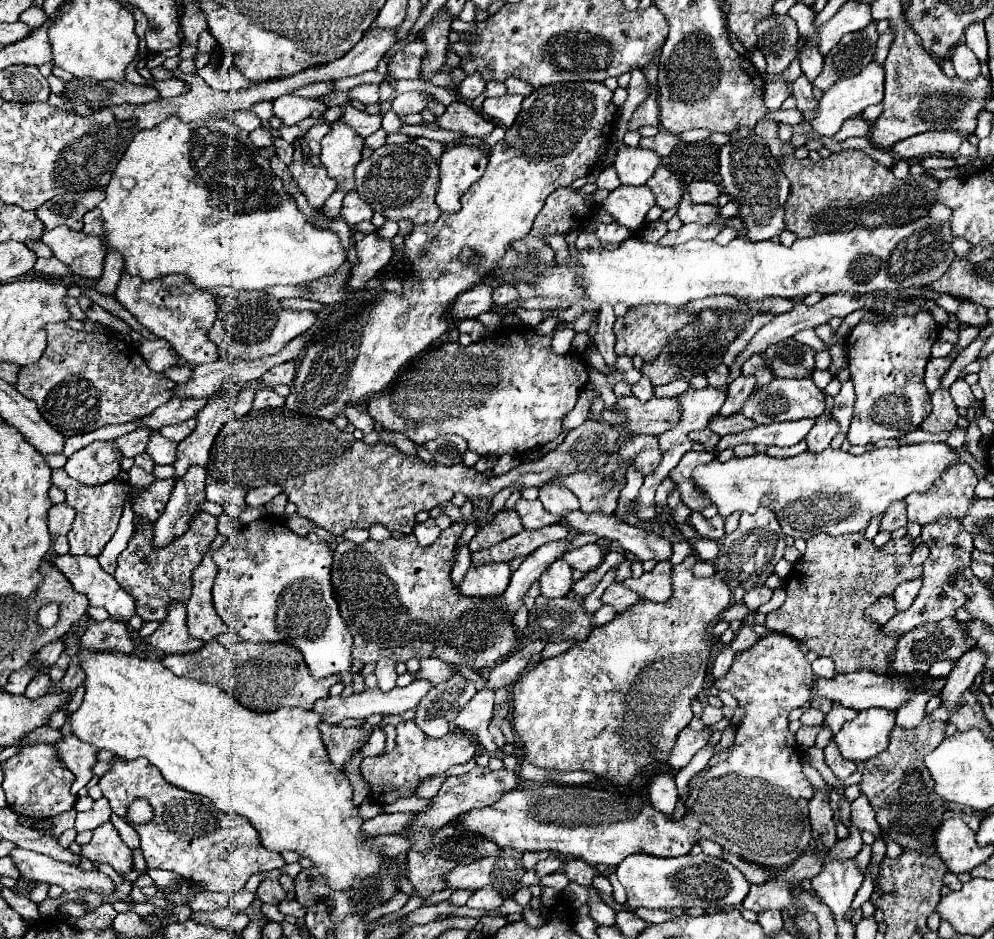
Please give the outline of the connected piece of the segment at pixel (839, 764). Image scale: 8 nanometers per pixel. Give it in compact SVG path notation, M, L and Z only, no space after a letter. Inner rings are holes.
M834 740L828 744L828 748L824 750L824 754L826 754L826 764L828 764L828 768L830 768L830 770L836 774L836 778L840 778L840 780L848 778L852 772L858 770L852 760L844 760L844 758L840 756Z

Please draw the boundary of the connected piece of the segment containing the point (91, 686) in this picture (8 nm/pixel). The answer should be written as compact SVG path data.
M70 632L70 634L64 636L64 654L70 656L70 658L78 658L80 668L86 676L84 678L86 680L84 700L82 700L80 708L76 712L72 712L70 718L68 718L76 738L86 740L88 744L92 744L96 748L106 748L106 750L110 750L118 756L124 756L126 760L134 760L134 758L140 758L140 756L148 758L148 762L162 772L166 782L176 784L178 788L184 788L188 792L196 792L196 794L202 794L202 796L210 798L224 812L246 816L252 822L252 826L260 832L260 840L262 840L264 848L268 848L272 852L292 850L292 852L298 852L300 856L308 856L312 860L312 864L318 866L320 874L328 878L328 884L334 890L352 892L358 878L368 878L368 876L374 876L376 872L380 872L384 856L376 848L364 846L366 838L362 834L362 820L358 818L356 806L350 800L352 798L352 786L348 784L344 772L340 768L336 768L330 762L328 754L326 754L326 748L324 748L324 744L320 740L320 732L318 732L320 716L316 716L316 712L300 710L300 708L278 708L274 712L248 710L242 704L238 704L234 698L230 698L230 694L224 692L222 688L212 686L212 684L204 684L204 682L198 682L198 680L192 680L192 678L180 678L174 672L170 672L160 660L148 660L148 658L142 660L138 656L128 656L128 654L122 654L122 652L92 652L92 650L86 650L86 648L80 646L80 636L76 632Z

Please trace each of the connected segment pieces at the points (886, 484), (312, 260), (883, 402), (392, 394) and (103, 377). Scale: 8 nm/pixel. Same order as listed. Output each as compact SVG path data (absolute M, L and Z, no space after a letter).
M920 442L898 448L878 448L860 456L852 456L842 450L826 448L824 452L802 452L792 458L770 458L768 454L754 454L748 458L732 458L728 462L714 460L710 464L698 466L692 474L696 484L710 496L718 506L720 516L726 518L732 512L756 512L760 498L764 494L774 496L774 512L786 536L792 538L812 538L816 534L850 534L868 528L870 520L884 514L894 502L904 500L912 492L926 492L932 484L954 464L960 462L960 450L950 448L946 442Z
M172 116L172 118L156 124L150 130L140 130L134 136L134 140L128 144L122 160L118 162L116 170L112 172L112 180L106 186L106 198L100 202L98 208L102 210L102 220L104 220L104 236L102 238L106 240L106 246L124 258L124 272L128 272L130 276L138 276L144 282L152 282L152 280L158 280L158 278L170 276L170 274L182 274L198 288L232 286L232 288L242 288L242 290L264 290L266 286L276 286L276 284L288 284L288 286L308 284L326 274L332 274L346 260L346 250L342 248L338 236L332 230L322 230L322 228L312 226L304 218L304 214L296 206L296 200L284 190L282 180L272 172L270 162L250 142L248 132L240 130L238 124L230 118L182 122L180 118Z
M918 312L914 316L898 316L894 320L884 318L880 326L870 322L860 322L846 338L848 370L856 388L854 416L848 430L850 444L870 444L882 438L902 438L904 434L916 430L920 422L930 414L930 394L924 386L924 366L930 358L930 348L938 336L938 326L928 312Z
M526 326L522 328L504 328L504 336L498 336L496 340L490 340L490 342L472 342L470 346L462 346L458 342L448 342L436 350L430 350L426 354L422 354L416 364L408 366L402 370L402 374L398 374L398 378L394 380L394 384L390 386L390 392L386 390L384 394L372 398L368 402L368 414L380 422L384 426L386 432L400 432L404 434L406 438L410 438L412 442L418 442L418 444L424 444L428 440L434 440L442 434L458 434L462 436L466 442L468 442L468 450L472 452L478 452L480 456L486 456L486 454L496 454L496 456L502 456L502 454L522 454L526 450L532 450L536 446L544 446L548 442L552 442L558 434L560 434L560 424L562 424L562 418L574 408L576 400L578 400L578 394L576 390L580 392L582 386L588 382L588 366L586 362L580 358L580 356L574 356L574 354L564 354L564 356L558 356L558 354L552 354L552 348L550 348L550 336L538 336L534 330L526 330Z
M64 322L46 324L46 334L48 346L42 358L20 370L16 390L26 398L34 400L38 404L42 418L64 436L86 434L106 424L126 424L140 416L152 414L156 408L160 408L172 398L174 382L168 380L164 374L152 372L146 366L138 348L126 344L122 338L114 334L94 334L94 332L90 334L84 330L72 330Z

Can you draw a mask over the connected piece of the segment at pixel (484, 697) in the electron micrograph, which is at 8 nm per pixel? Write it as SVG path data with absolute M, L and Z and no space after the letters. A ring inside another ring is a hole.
M480 690L474 700L470 700L468 706L460 710L456 716L456 726L468 734L474 734L478 742L486 750L496 750L492 734L488 732L488 724L492 720L492 708L494 708L494 690Z

